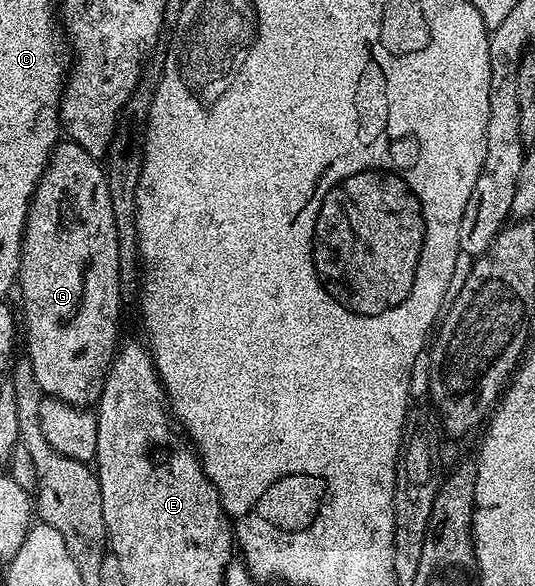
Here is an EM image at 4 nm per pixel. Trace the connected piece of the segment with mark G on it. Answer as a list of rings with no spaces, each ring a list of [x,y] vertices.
[[[61,141],[51,152],[51,162],[43,170],[43,176],[35,184],[35,195],[31,198],[31,208],[27,210],[27,224],[23,230],[23,248],[19,258],[17,276],[17,295],[23,298],[23,315],[27,318],[27,351],[25,358],[33,365],[33,377],[41,385],[44,396],[60,399],[75,407],[90,408],[98,404],[99,394],[103,392],[103,382],[111,370],[111,360],[117,350],[115,338],[119,335],[119,315],[121,308],[118,295],[118,233],[110,201],[106,170],[96,156],[85,153],[81,145],[70,141]]]

